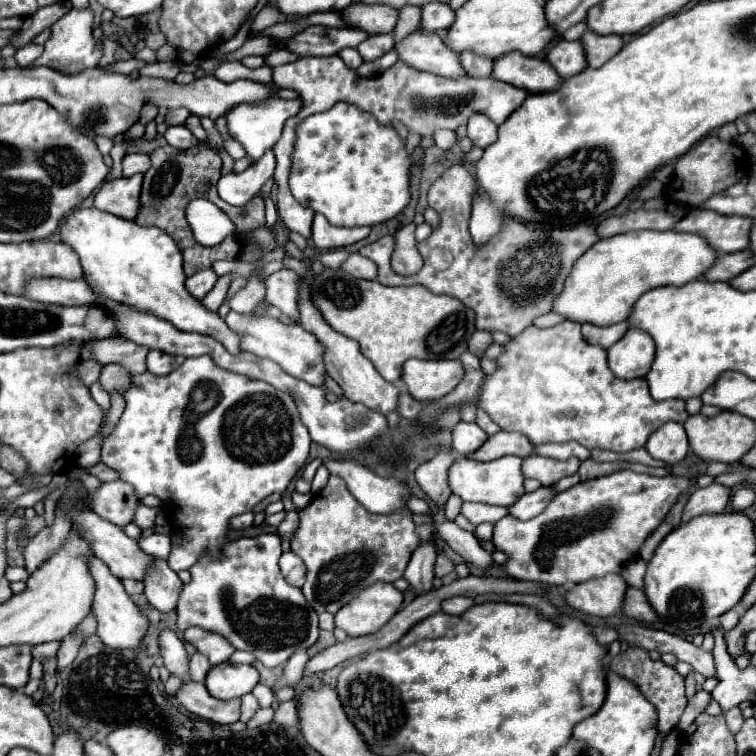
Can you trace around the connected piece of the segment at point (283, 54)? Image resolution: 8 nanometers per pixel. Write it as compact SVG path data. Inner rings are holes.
M284 48L270 53L264 58L265 65L276 67L285 63L294 62L299 59L299 56Z

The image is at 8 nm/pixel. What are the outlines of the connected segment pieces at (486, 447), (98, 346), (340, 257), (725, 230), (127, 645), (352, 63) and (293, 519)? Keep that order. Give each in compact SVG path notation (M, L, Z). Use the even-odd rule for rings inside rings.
M499 431L491 435L475 453L469 457L475 461L493 461L505 455L517 455L517 457L527 457L533 453L533 445L527 437L521 433L509 433L509 431Z
M121 335L113 337L113 339L101 339L95 341L93 345L93 353L95 353L95 361L107 365L107 363L117 363L125 369L129 369L129 373L145 373L145 357L149 353L149 349L145 349L143 345L137 345Z
M331 251L331 253L323 253L321 257L319 257L319 261L323 263L323 265L329 265L329 267L339 267L341 263L345 263L345 259L349 257L349 253L347 251Z
M695 209L681 221L673 225L673 231L697 233L705 237L705 241L717 253L733 253L747 249L749 229L753 219L749 217L725 217L715 211Z
M93 557L89 571L95 579L95 597L93 597L93 613L97 617L97 635L101 637L101 641L113 649L137 649L143 641L143 637L147 635L149 629L149 619L139 611L139 607L131 601L131 597L127 595L127 591L123 589L123 583L113 577L113 573L109 573L109 567Z
M341 49L341 53L337 53L337 55L345 61L345 65L349 65L349 69L357 69L363 63L357 49Z
M289 511L285 521L277 527L277 535L281 539L287 539L291 541L293 539L293 533L297 533L297 525L299 525L299 513L297 511Z

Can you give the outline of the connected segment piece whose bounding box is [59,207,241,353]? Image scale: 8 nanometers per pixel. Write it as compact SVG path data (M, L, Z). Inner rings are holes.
M79 207L63 217L59 235L61 241L79 255L83 279L91 289L119 303L151 311L181 331L211 335L221 341L229 353L241 353L241 337L231 333L229 325L225 325L217 313L209 313L205 305L185 289L181 251L163 229L141 227L135 221L121 219L95 207Z

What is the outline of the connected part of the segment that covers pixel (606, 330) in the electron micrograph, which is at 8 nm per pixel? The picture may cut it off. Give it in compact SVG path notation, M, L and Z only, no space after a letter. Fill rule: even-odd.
M617 323L609 327L597 327L597 325L581 325L581 333L585 341L591 345L601 345L603 349L609 349L613 343L617 343L627 331L627 323Z

